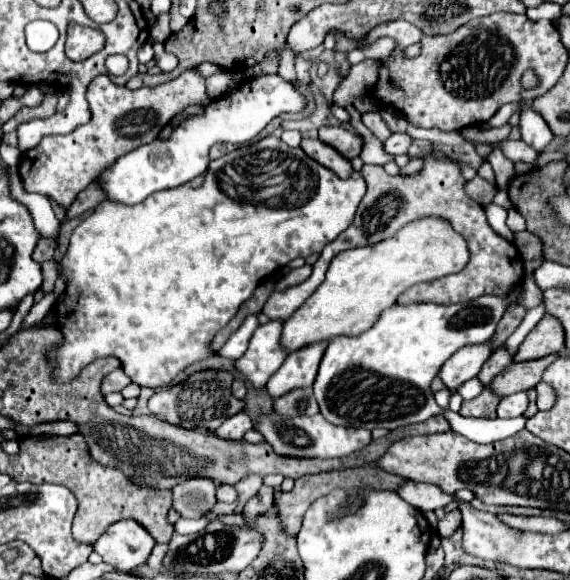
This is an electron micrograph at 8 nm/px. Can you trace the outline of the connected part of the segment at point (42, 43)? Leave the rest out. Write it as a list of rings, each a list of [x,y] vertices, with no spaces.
[[[30,22],[26,26],[26,42],[28,48],[34,52],[50,50],[58,40],[58,28],[52,22]]]

